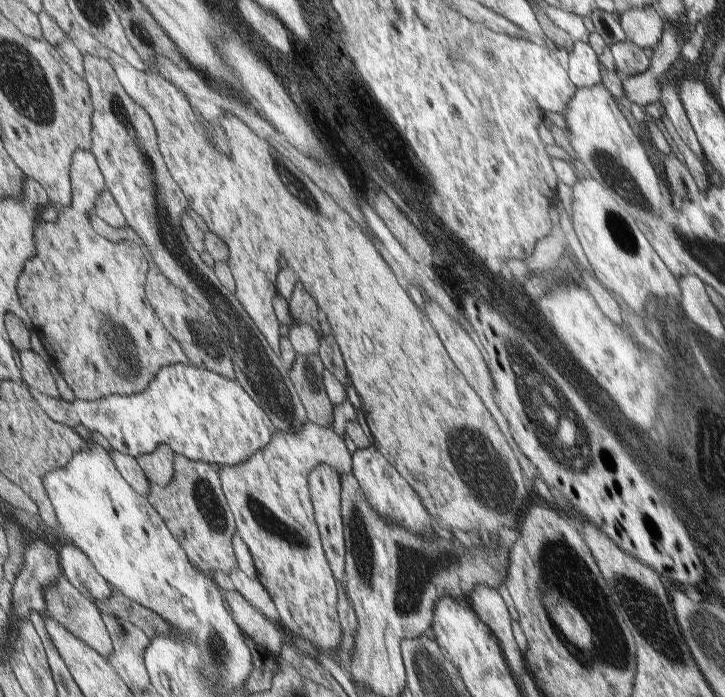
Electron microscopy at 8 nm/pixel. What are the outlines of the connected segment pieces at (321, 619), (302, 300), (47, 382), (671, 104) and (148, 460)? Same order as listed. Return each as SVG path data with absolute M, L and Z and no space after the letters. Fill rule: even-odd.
M310 419L294 432L278 432L264 450L237 465L218 469L221 488L236 518L237 534L248 546L257 578L274 601L279 624L332 656L340 644L336 582L322 552L321 532L314 522L309 476L318 464L352 472L352 454L344 438Z
M296 282L296 286L293 288L292 298L289 300L289 312L295 323L308 324L316 332L318 338L324 338L316 304L314 304L312 296L304 290L302 282Z
M23 350L20 354L25 382L52 398L60 399L63 380L55 367L52 367L48 360L44 360L36 351Z
M665 82L661 88L661 96L661 104L664 106L665 114L668 115L672 124L674 124L674 128L676 128L676 132L678 132L680 138L682 138L688 145L688 148L690 148L701 161L705 161L705 154L703 153L696 133L688 120L684 105L675 88L673 86L670 88L670 84Z
M161 444L152 454L142 454L136 460L152 482L159 486L168 486L174 476L174 455L170 446Z

